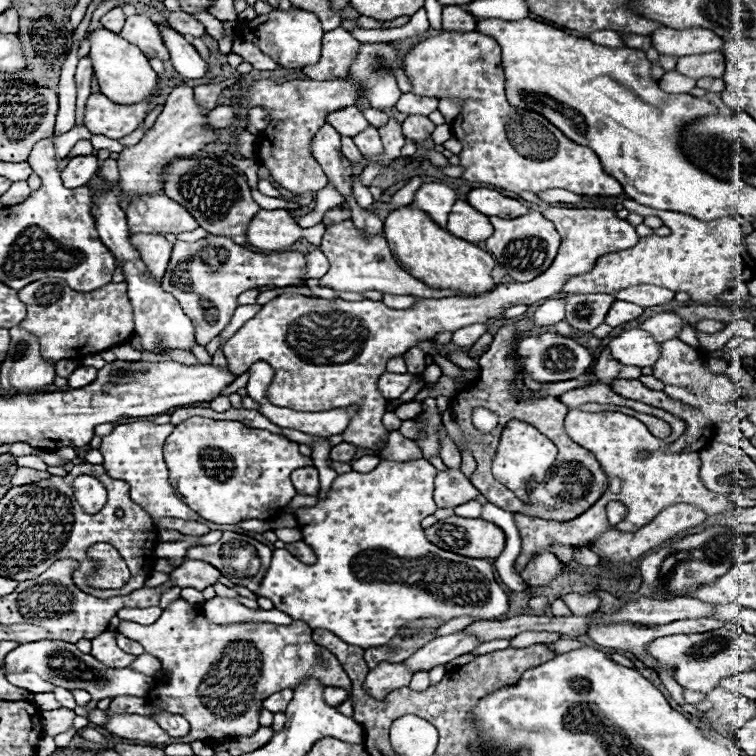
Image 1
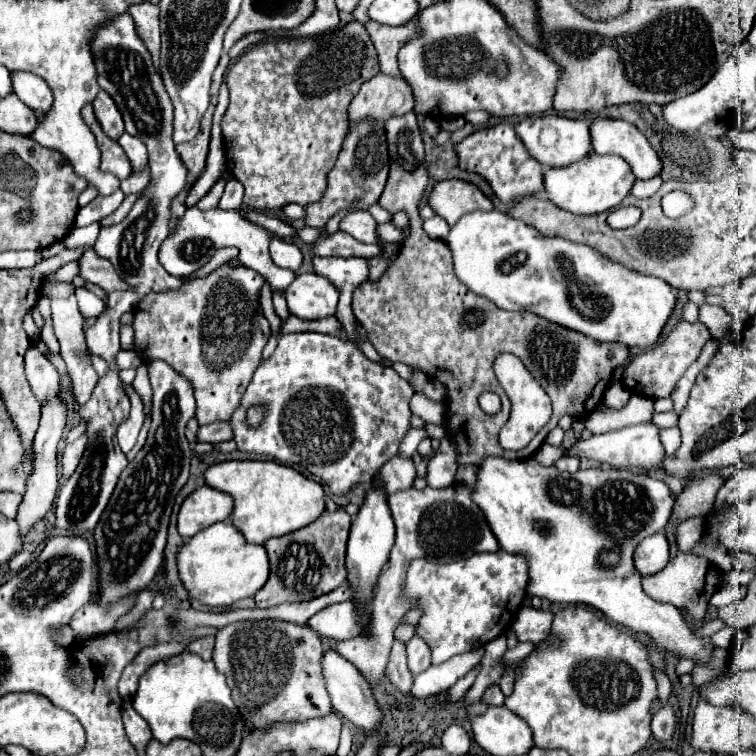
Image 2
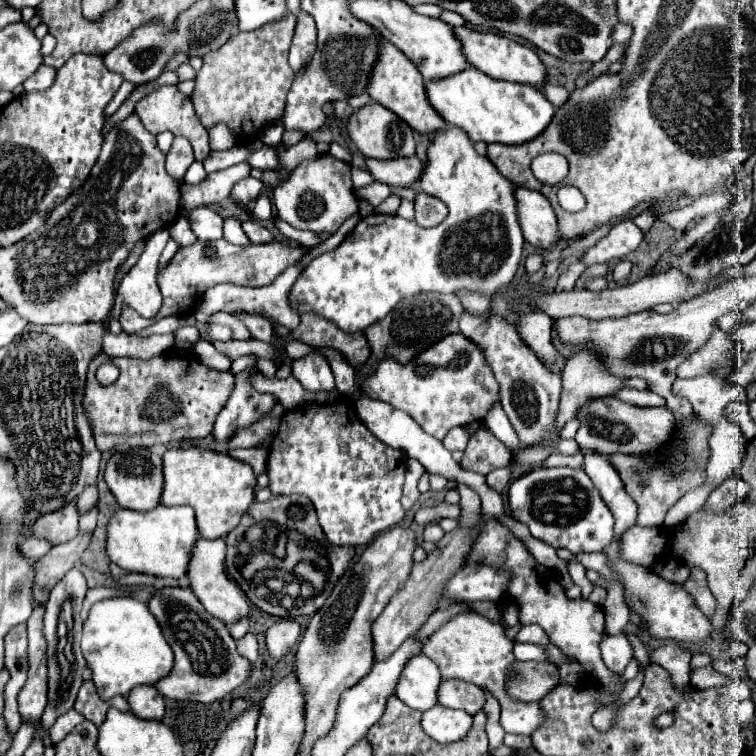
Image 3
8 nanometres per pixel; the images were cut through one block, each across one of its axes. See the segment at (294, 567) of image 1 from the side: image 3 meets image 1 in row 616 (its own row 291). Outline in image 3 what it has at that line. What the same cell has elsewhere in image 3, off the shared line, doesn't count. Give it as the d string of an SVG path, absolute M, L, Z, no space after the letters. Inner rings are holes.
M456 126L431 135L427 157L428 164L424 176L420 178L420 188L422 192L440 198L448 208L448 216L434 228L420 228L414 220L388 214L372 214L370 226L368 216L362 218L352 234L338 248L334 248L334 252L324 252L314 258L294 282L290 304L300 314L314 310L332 320L344 332L362 332L368 328L368 324L382 320L398 304L398 300L404 296L414 296L416 292L456 294L458 290L466 288L482 296L494 296L510 284L510 278L514 278L518 262L521 261L524 246L524 234L516 214L518 202L514 184L506 180L494 164L488 164L486 156L478 156L474 144Z

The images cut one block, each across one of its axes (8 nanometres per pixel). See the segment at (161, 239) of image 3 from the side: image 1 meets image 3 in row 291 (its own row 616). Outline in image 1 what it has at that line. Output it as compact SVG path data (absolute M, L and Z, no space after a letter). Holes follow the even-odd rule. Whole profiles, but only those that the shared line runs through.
M150 606L150 608L122 608L118 612L118 618L122 620L136 620L138 624L150 625L160 618L162 608L160 606Z

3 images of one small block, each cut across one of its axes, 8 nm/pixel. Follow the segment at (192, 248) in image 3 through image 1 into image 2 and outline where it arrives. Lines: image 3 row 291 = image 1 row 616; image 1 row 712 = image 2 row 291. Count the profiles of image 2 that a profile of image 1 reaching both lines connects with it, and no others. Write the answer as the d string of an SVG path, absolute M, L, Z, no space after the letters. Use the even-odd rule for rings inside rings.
M90 248L82 258L80 258L80 276L86 282L98 284L100 288L104 288L106 292L114 292L114 290L128 290L130 286L116 274L116 270L112 268L110 260L104 260L100 256L96 256L96 252ZM228 264L220 266L212 274L204 278L194 278L184 282L184 286L176 292L148 292L134 308L134 350L144 360L164 360L172 366L180 376L184 376L192 388L196 398L196 420L200 426L212 424L216 420L230 420L236 408L240 406L240 398L246 392L246 386L256 372L262 350L270 338L270 324L260 308L260 288L264 278L250 268L232 268Z

